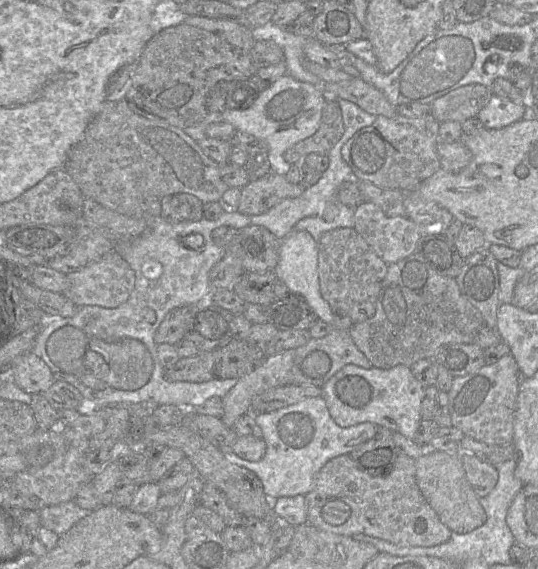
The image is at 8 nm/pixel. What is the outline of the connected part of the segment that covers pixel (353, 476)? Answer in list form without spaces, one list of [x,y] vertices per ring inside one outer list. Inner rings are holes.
[[[404,453],[397,457],[393,469],[385,477],[374,477],[361,471],[349,454],[334,457],[318,471],[305,500],[307,523],[338,535],[364,534],[399,546],[431,547],[445,543],[452,533],[422,495],[416,481],[415,459]]]

